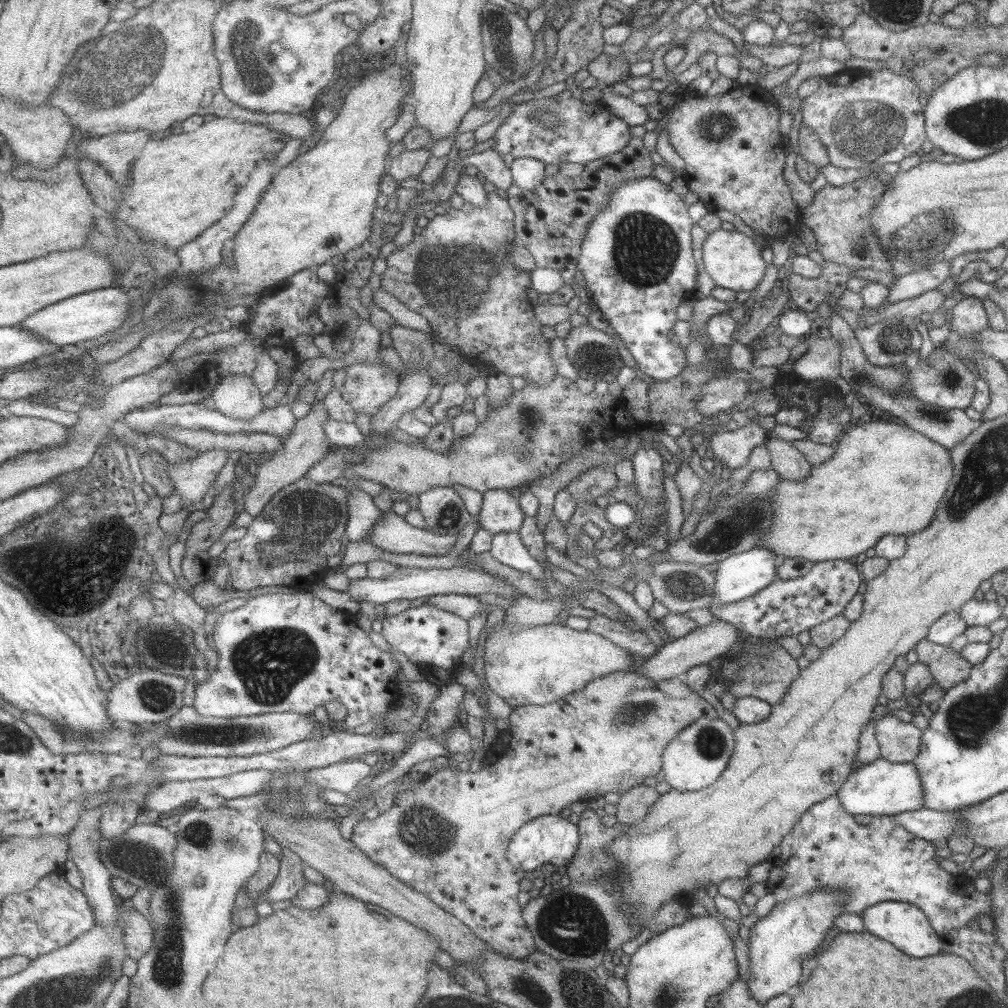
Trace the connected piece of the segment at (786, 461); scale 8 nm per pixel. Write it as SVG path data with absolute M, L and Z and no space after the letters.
M769 431L763 446L770 453L772 467L782 479L802 481L810 475L812 465L792 442L786 442Z

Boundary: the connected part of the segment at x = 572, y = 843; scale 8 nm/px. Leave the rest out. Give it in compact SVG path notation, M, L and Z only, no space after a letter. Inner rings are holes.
M560 815L541 816L526 824L514 836L509 849L509 860L518 871L531 872L549 863L568 868L577 858L582 840L580 824L574 824L569 818Z

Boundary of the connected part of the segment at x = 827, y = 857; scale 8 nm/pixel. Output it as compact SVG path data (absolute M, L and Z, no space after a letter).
M837 794L825 798L811 806L801 815L798 823L781 841L782 853L772 859L767 887L776 904L786 903L798 896L810 894L818 888L828 890L842 890L848 894L843 898L845 910L848 913L860 915L866 908L876 904L893 901L906 902L920 908L927 915L928 920L939 935L945 935L952 929L959 929L973 920L976 915L991 917L991 896L989 893L978 892L974 881L963 874L960 878L943 870L934 860L939 851L933 847L932 842L917 838L892 815L872 817L868 825L858 824L851 814L845 812Z

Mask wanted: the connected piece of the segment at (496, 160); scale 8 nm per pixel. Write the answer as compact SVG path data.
M494 148L480 153L465 153L460 164L464 167L477 167L496 187L505 191L510 190L515 184L515 176L510 166L506 164L504 154L496 152Z

